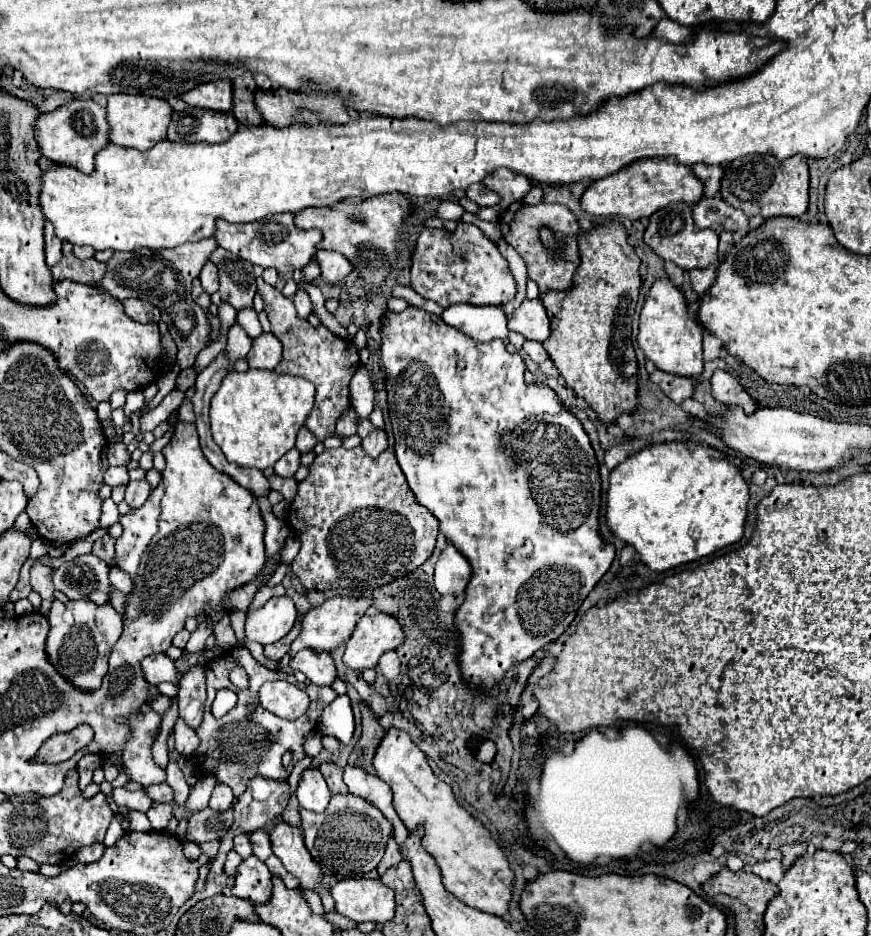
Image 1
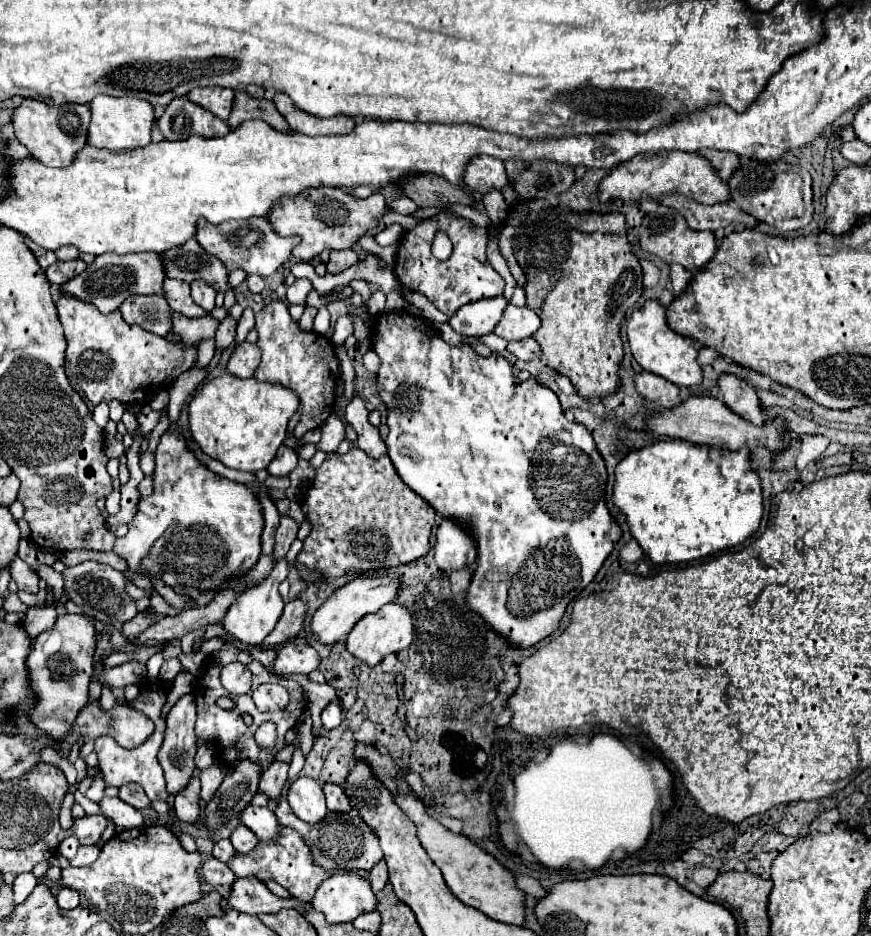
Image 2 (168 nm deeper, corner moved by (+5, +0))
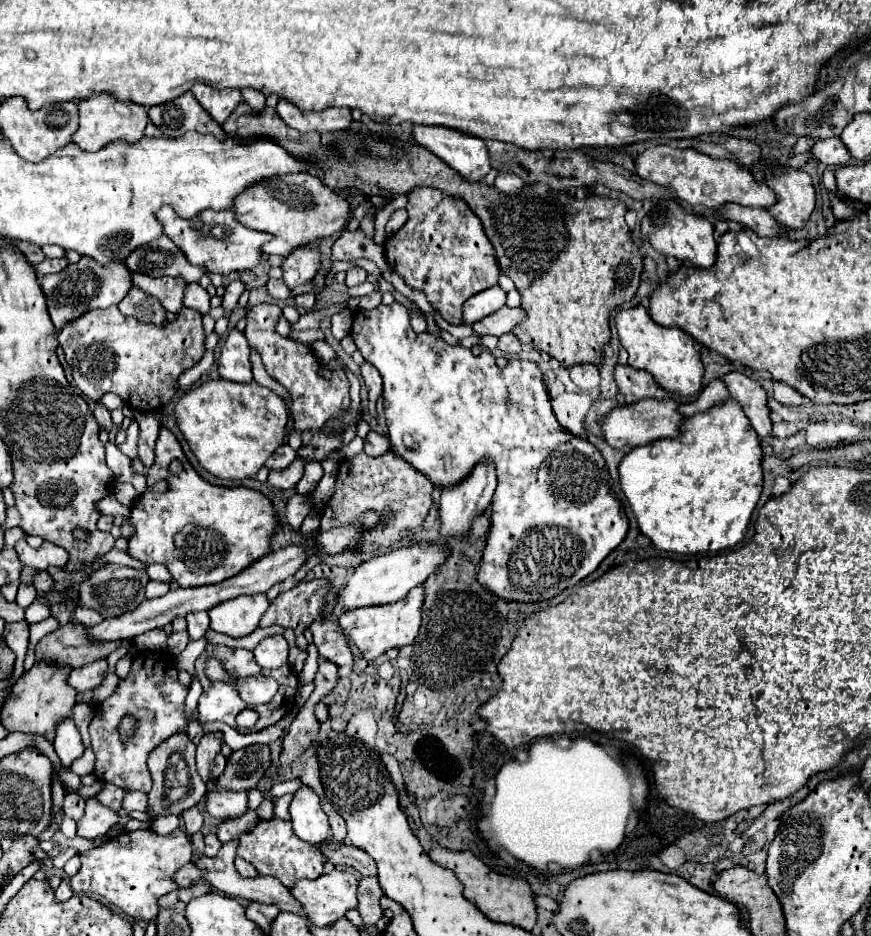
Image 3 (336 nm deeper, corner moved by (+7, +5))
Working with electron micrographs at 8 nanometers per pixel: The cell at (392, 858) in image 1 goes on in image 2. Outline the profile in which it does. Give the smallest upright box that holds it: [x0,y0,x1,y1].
[368,860,388,892]

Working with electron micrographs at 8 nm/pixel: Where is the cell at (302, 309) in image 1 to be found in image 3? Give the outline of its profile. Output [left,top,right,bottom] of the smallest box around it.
[282,245,320,289]

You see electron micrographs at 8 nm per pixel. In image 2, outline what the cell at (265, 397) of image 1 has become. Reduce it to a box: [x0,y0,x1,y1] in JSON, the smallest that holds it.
[190,374,300,472]

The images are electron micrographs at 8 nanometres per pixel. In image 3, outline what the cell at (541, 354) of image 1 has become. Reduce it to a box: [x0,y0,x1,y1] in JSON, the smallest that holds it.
[498,333,522,355]

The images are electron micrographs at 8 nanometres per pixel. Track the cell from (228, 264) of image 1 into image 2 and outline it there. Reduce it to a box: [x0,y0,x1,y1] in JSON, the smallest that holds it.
[162,238,232,294]

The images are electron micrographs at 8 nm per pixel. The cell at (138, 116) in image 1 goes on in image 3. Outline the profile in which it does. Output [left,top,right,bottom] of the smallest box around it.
[72,93,148,151]

